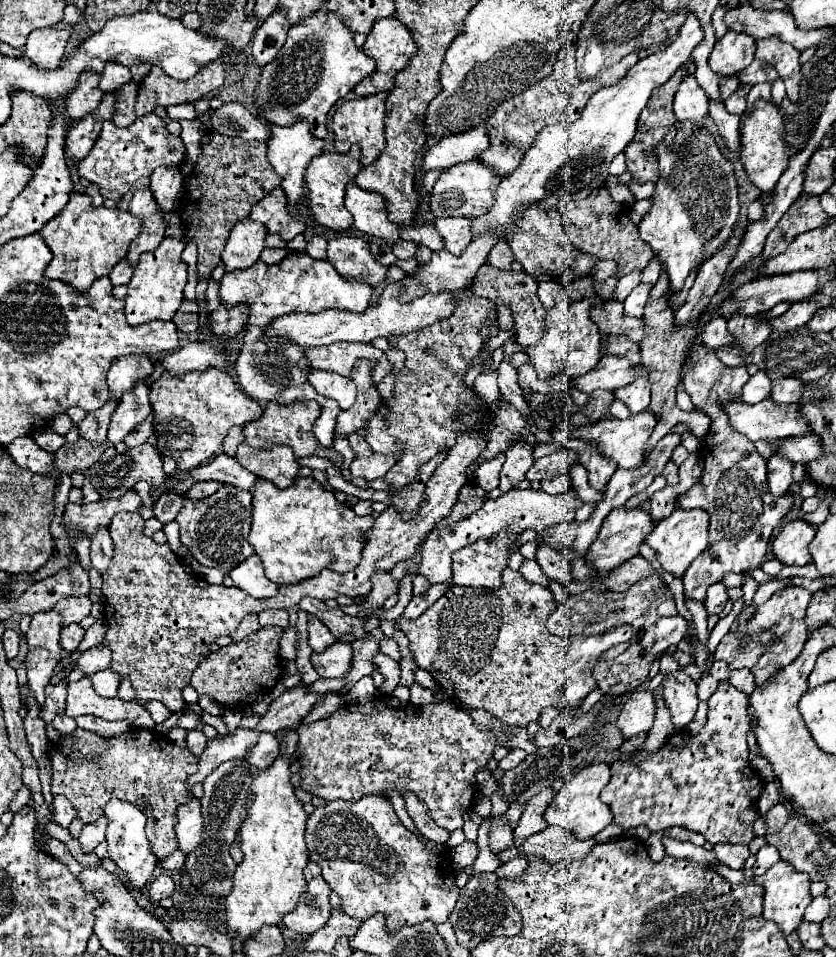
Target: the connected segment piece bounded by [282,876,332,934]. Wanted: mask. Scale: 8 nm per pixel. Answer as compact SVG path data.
M316 876L308 882L308 890L306 894L300 896L300 902L296 906L294 912L284 916L284 926L292 928L300 934L314 934L316 930L320 930L328 918L330 918L330 888L324 882L322 876Z

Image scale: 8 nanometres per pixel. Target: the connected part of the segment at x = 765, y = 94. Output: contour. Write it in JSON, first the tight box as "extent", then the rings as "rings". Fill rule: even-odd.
{"extent":[748,84,772,106],"rings":[[[756,84],[756,86],[752,86],[752,90],[748,92],[748,106],[752,106],[754,100],[758,100],[758,98],[764,98],[766,102],[772,100],[770,84]]]}

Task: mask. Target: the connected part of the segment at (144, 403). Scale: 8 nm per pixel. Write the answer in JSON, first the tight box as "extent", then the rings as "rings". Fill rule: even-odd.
{"extent":[108,380,152,442],"rings":[[[146,380],[136,382],[132,392],[126,392],[118,404],[118,408],[112,414],[110,428],[108,428],[108,440],[110,442],[122,442],[140,422],[144,422],[152,414],[152,406],[149,395],[150,386]]]}

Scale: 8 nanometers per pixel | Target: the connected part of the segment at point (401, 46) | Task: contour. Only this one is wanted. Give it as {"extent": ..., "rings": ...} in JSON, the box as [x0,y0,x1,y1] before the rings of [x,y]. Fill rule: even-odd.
{"extent":[354,18,416,96],"rings":[[[384,18],[384,20],[378,20],[372,28],[372,32],[368,34],[366,38],[366,44],[362,46],[364,54],[372,56],[376,60],[376,72],[370,76],[370,78],[364,78],[356,88],[354,88],[354,94],[356,96],[372,96],[376,92],[390,92],[394,88],[394,78],[398,72],[402,72],[412,56],[416,54],[416,44],[408,32],[408,28],[396,20],[396,18]]]}

